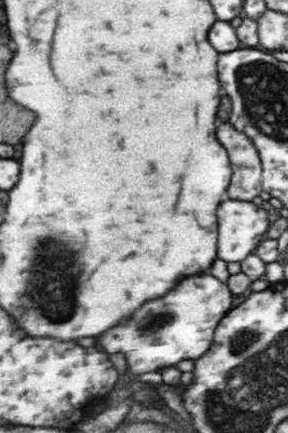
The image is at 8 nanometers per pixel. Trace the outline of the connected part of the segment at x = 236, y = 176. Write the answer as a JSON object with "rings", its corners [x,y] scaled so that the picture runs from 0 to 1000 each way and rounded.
{"rings":[[[785,282],[757,291],[757,328],[799,346],[792,365],[806,379],[809,402],[792,434],[792,457],[833,460],[889,457],[906,436],[906,379],[903,358],[882,346],[872,323],[813,300]]]}

